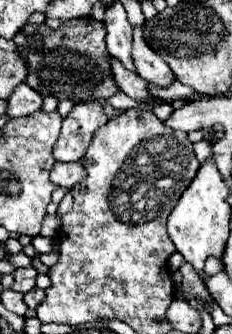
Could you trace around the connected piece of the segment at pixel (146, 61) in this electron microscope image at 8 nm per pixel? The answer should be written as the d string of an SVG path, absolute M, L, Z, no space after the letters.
M142 26L134 28L134 46L132 46L134 64L138 70L138 76L142 76L146 82L168 88L174 82L174 74L170 72L170 66L158 58L158 54L142 40Z

